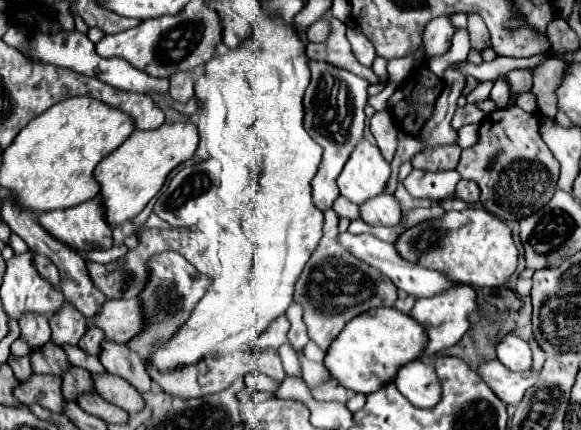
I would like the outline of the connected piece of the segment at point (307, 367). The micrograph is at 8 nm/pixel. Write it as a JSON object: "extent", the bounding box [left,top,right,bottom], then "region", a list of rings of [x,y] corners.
{"extent":[298,352,330,388],"region":[[[304,352],[298,354],[298,360],[300,360],[300,366],[302,366],[302,378],[306,380],[308,388],[314,388],[316,384],[320,384],[320,382],[324,382],[324,380],[330,380],[330,376],[328,376],[328,372],[324,370],[324,366],[318,364],[318,362],[308,360],[308,358],[304,356]]]}

